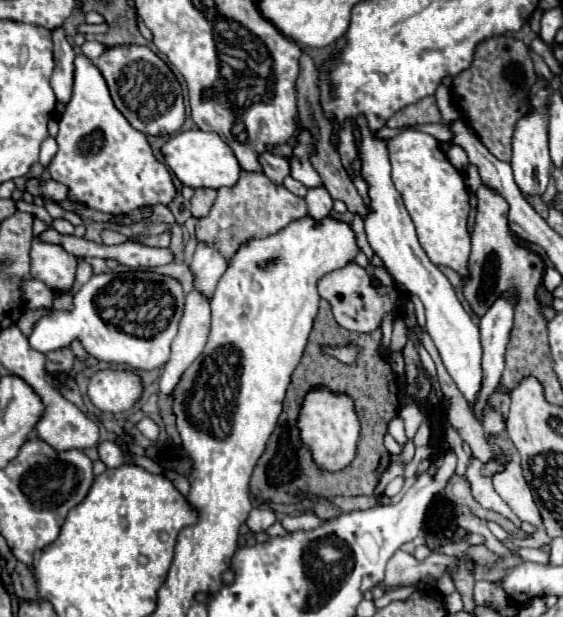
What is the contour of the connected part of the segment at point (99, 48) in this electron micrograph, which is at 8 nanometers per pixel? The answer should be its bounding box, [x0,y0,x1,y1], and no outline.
[80,41,104,61]

